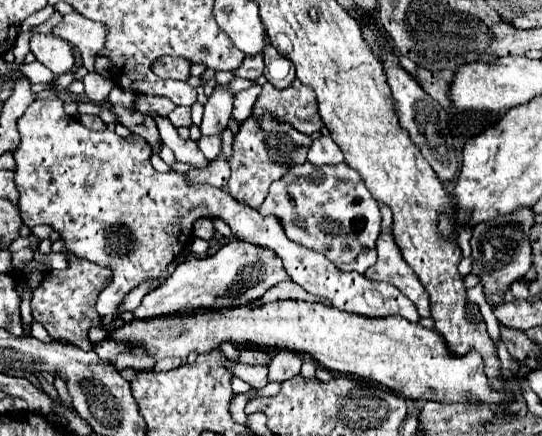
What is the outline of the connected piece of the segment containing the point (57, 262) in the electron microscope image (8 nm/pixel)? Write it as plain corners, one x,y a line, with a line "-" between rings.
37,249
34,253
34,259
44,265
49,265
51,269
65,269
68,266
66,254
63,252
42,255

